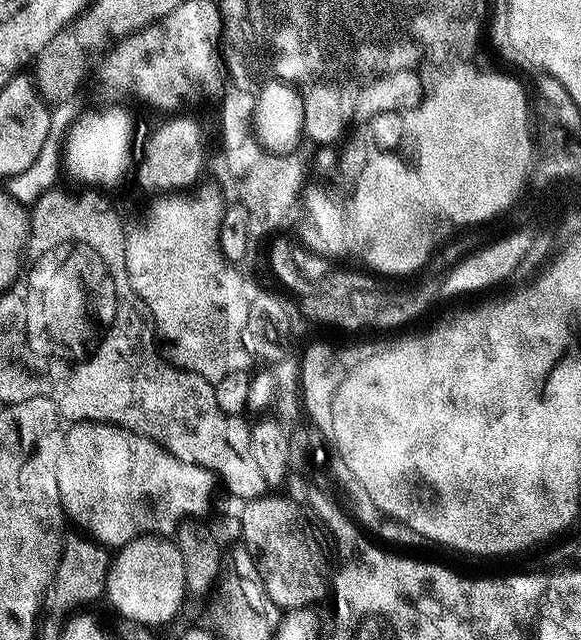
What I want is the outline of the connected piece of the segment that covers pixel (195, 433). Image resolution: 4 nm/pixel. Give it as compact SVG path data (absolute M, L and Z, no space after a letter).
M116 318L115 331L111 331L112 346L99 351L94 363L78 367L75 371L51 370L49 386L51 391L55 391L51 400L57 405L64 420L111 423L115 427L124 427L149 437L153 442L160 443L166 451L173 453L173 457L215 472L222 486L224 483L239 501L250 501L268 494L265 477L261 477L257 464L253 462L253 453L249 453L251 428L248 420L243 415L225 413L225 409L217 405L212 380L203 379L181 367L169 366L166 358L158 359L147 347L135 347L139 343L135 336L139 331L139 323L135 319L123 318Z

